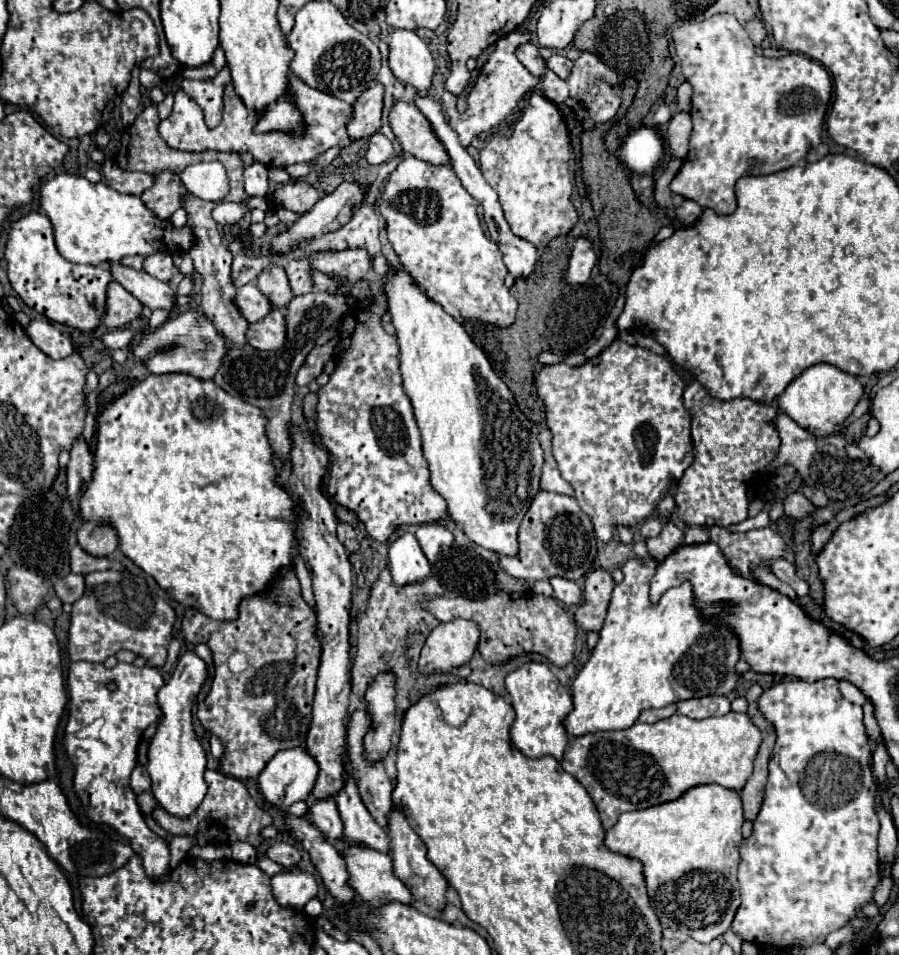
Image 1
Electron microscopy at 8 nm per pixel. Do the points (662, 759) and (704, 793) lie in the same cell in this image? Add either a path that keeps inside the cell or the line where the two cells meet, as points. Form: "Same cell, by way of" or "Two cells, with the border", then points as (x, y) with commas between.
Two cells, with the border (638, 810), (675, 800), (684, 794), (688, 788), (698, 786), (698, 784), (716, 783), (720, 784), (720, 786), (741, 791)

